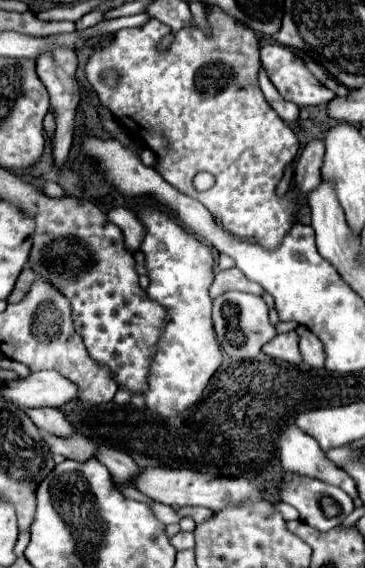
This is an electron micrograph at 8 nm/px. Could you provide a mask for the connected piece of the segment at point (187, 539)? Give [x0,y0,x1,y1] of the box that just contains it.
[171,530,195,550]

